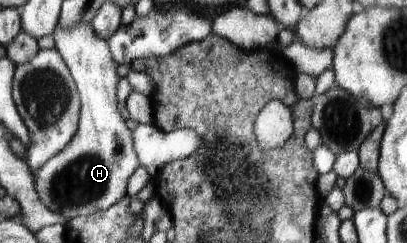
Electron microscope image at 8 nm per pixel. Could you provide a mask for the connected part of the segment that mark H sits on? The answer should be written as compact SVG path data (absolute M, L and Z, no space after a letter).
M77 24L71 30L55 26L55 49L65 62L81 100L78 130L62 152L37 168L32 176L39 198L51 212L59 212L71 221L81 214L107 210L127 194L129 176L140 163L133 148L131 130L117 108L120 78L117 64L103 38L99 38L91 24Z

